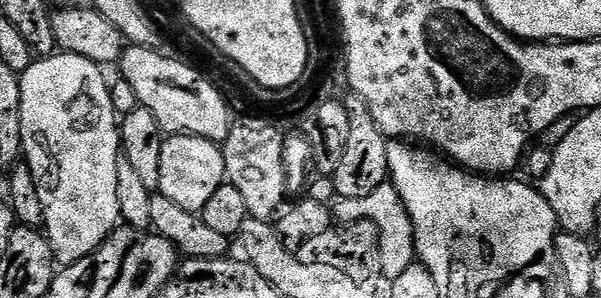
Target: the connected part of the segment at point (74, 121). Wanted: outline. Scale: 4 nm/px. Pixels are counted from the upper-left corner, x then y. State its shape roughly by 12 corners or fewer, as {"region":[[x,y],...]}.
{"region":[[60,51],[20,75],[22,159],[60,265],[116,231],[104,69]]}

